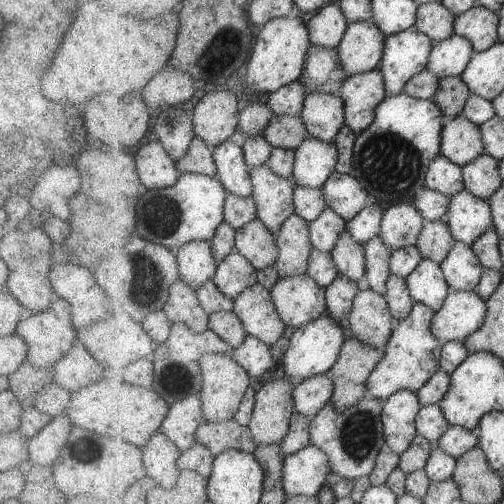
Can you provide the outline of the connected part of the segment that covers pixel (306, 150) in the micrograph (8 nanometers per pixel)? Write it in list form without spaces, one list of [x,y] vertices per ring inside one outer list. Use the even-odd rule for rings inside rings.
[[[309,136],[296,150],[295,184],[323,188],[336,171],[339,159],[339,148],[335,143]]]

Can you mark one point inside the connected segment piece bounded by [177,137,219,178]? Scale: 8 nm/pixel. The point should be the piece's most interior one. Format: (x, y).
(200, 159)

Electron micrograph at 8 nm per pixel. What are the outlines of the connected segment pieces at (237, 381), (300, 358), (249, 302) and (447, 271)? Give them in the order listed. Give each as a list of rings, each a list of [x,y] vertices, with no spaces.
[[[203,354],[201,358],[201,370],[203,370],[203,388],[200,396],[204,405],[205,418],[211,422],[225,422],[233,420],[239,412],[247,390],[251,388],[252,377],[248,369],[243,368],[231,355]]]
[[[325,314],[319,319],[294,329],[290,338],[290,346],[286,350],[282,363],[284,365],[285,378],[303,378],[308,379],[311,376],[329,373],[340,359],[341,350],[345,346],[345,332],[343,332],[339,320],[333,320],[333,316]]]
[[[261,283],[245,290],[235,302],[234,311],[244,322],[249,335],[268,345],[275,344],[283,336],[286,324],[277,312],[272,292]]]
[[[456,241],[449,256],[440,265],[453,291],[474,291],[480,286],[486,269],[472,245],[463,241]]]

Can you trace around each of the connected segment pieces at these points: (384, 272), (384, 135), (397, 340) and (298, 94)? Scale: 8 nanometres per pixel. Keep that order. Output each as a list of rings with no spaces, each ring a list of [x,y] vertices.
[[[377,235],[365,244],[365,256],[367,256],[366,278],[370,288],[386,295],[388,280],[391,272],[391,255],[393,248],[385,244],[385,240]]]
[[[463,76],[443,77],[432,99],[417,100],[404,92],[387,95],[376,108],[376,119],[365,132],[358,134],[354,147],[355,170],[351,174],[369,193],[367,206],[377,203],[385,212],[390,206],[415,201],[417,190],[425,188],[427,173],[433,160],[442,155],[443,115],[456,118],[462,114],[472,95]]]
[[[416,302],[411,314],[397,322],[396,330],[393,331],[392,339],[385,349],[385,358],[369,376],[368,393],[371,396],[385,402],[401,390],[417,392],[440,371],[444,343],[432,330],[436,314],[437,312],[427,304]]]
[[[299,80],[268,94],[266,104],[271,107],[275,115],[301,117],[308,93],[306,86]]]

